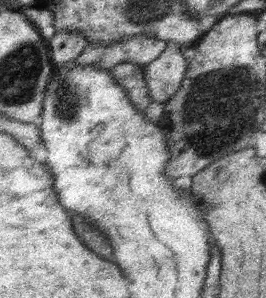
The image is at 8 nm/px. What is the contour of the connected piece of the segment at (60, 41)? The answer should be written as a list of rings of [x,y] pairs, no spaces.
[[[56,30],[53,37],[46,41],[53,65],[63,65],[75,60],[87,47],[87,38],[79,32]]]

